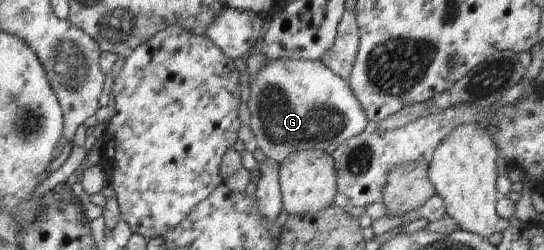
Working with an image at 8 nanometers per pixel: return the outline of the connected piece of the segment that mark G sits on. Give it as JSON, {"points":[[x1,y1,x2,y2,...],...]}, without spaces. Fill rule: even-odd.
{"points":[[320,60,267,61,249,83,248,123,257,140,260,157,281,163,294,152,325,151,331,144,339,146,371,127,350,83]]}

